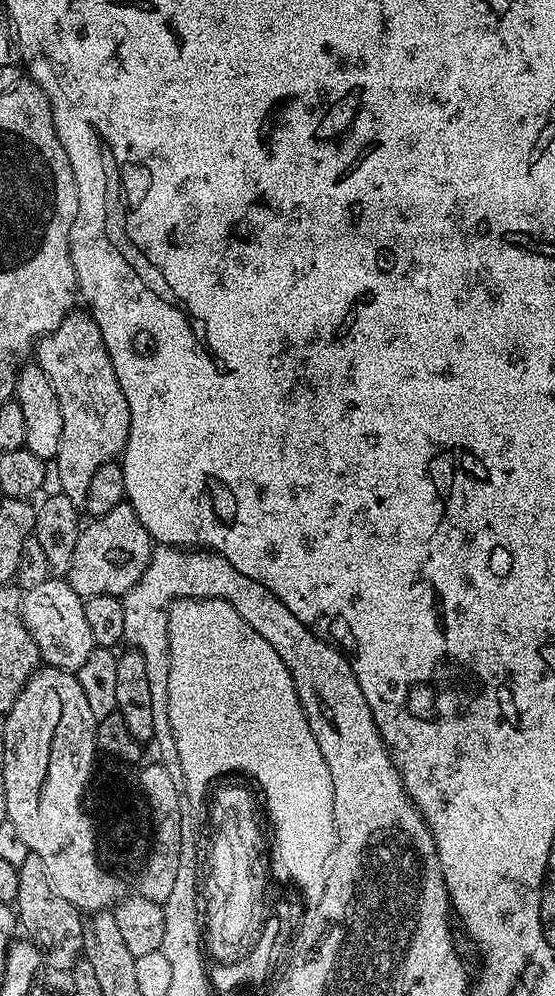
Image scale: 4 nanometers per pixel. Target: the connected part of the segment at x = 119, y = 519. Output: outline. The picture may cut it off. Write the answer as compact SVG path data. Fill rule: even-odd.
M126 502L114 506L110 514L91 521L92 525L81 527L78 546L74 546L74 558L66 573L69 586L81 598L110 594L123 597L140 581L152 561L154 541L142 526L138 514Z

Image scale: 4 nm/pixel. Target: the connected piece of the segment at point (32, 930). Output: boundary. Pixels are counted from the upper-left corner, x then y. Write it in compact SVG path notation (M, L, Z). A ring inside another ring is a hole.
M29 855L26 862L18 868L18 894L14 901L14 911L18 924L24 928L27 939L32 941L43 956L43 963L56 972L67 973L83 953L83 928L81 909L74 907L50 882L46 874L46 866L42 866L42 858Z

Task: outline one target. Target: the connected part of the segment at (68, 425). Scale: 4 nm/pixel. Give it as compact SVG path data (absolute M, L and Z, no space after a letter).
M87 311L69 312L53 332L41 336L34 360L46 370L46 378L50 378L54 394L58 394L58 406L62 406L62 442L54 461L60 492L77 506L83 506L90 478L94 478L98 466L116 460L128 441L130 406L126 406L126 394L118 386L102 330L98 330Z

